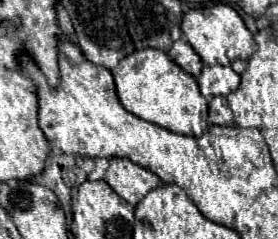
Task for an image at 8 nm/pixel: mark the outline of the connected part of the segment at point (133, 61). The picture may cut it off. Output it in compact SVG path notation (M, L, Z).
M140 49L124 57L112 69L120 103L136 117L160 125L168 131L200 137L208 129L208 99L202 97L196 79L182 71L164 51Z

